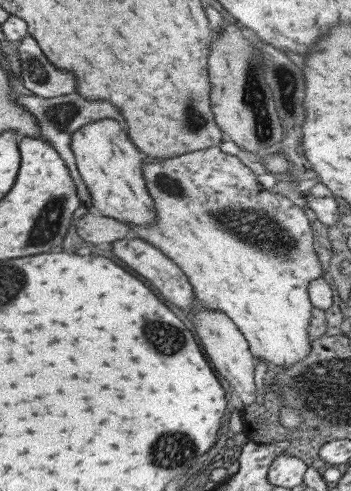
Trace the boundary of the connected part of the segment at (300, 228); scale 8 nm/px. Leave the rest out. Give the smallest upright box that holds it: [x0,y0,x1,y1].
[126,145,321,368]

